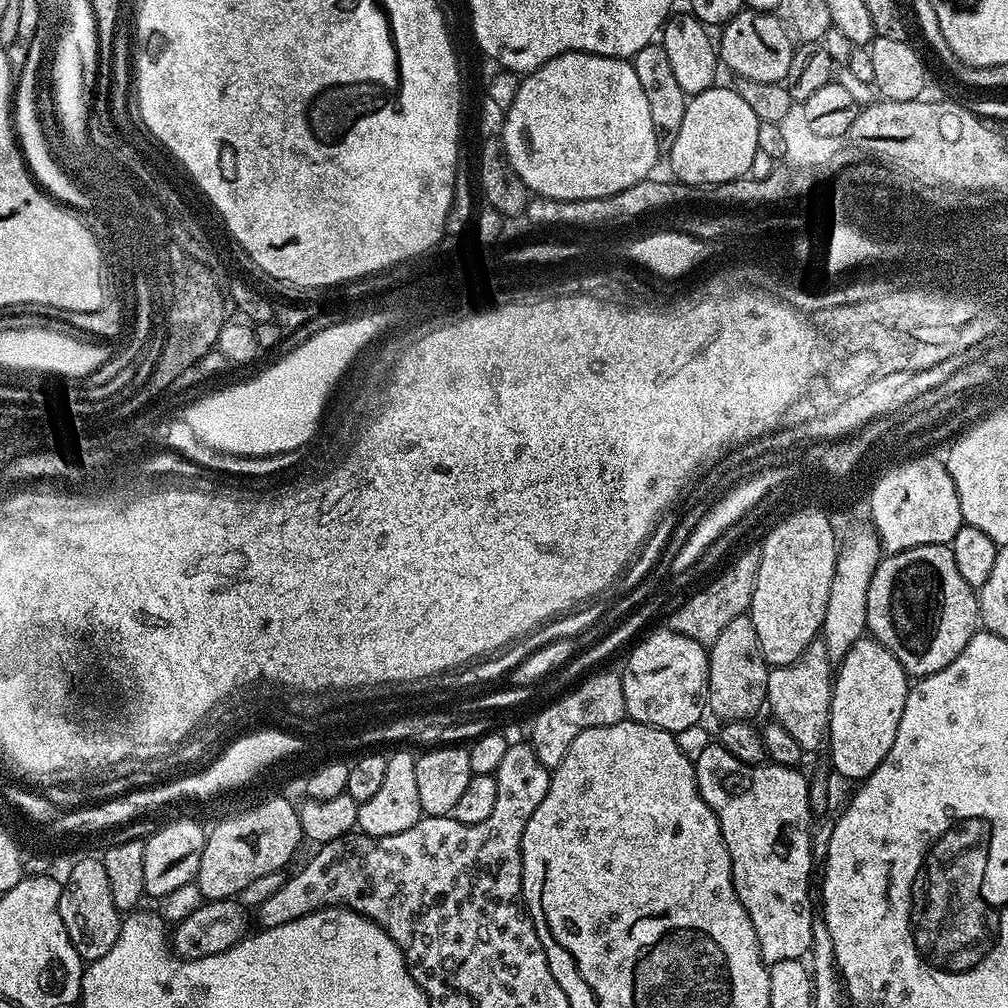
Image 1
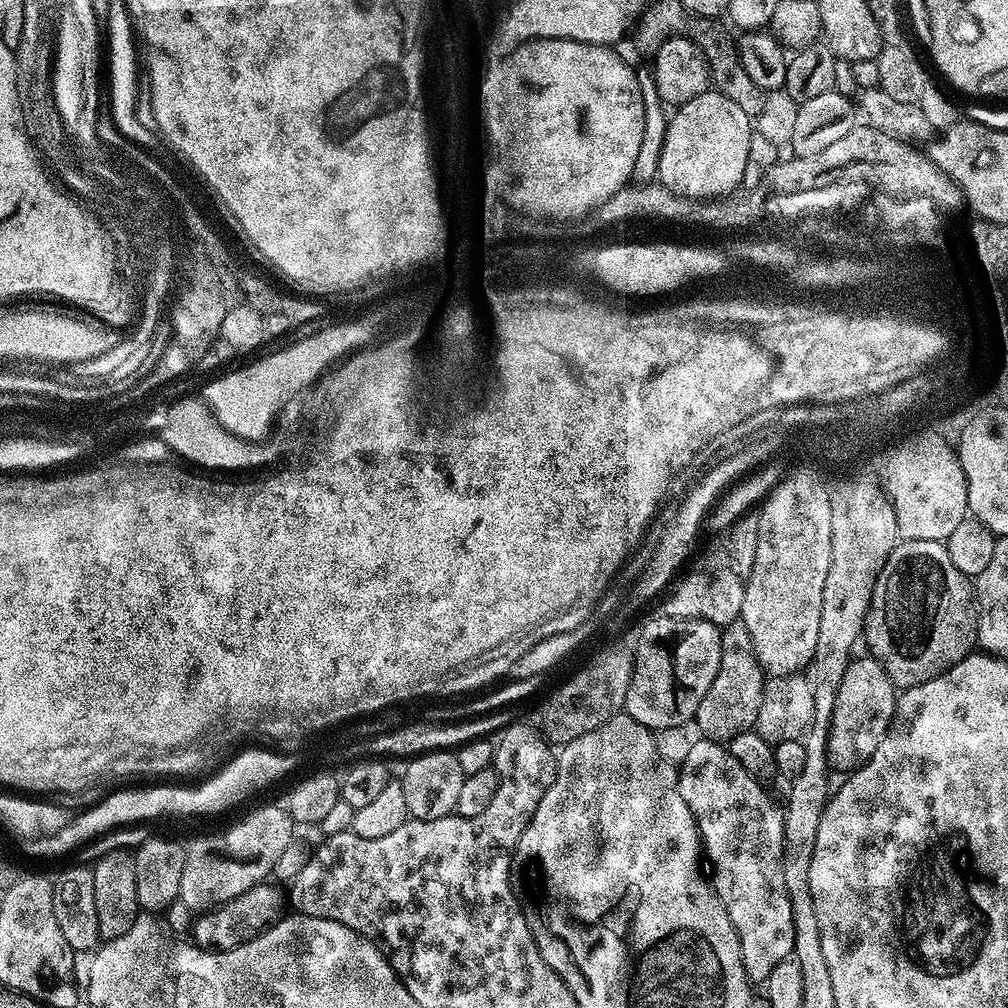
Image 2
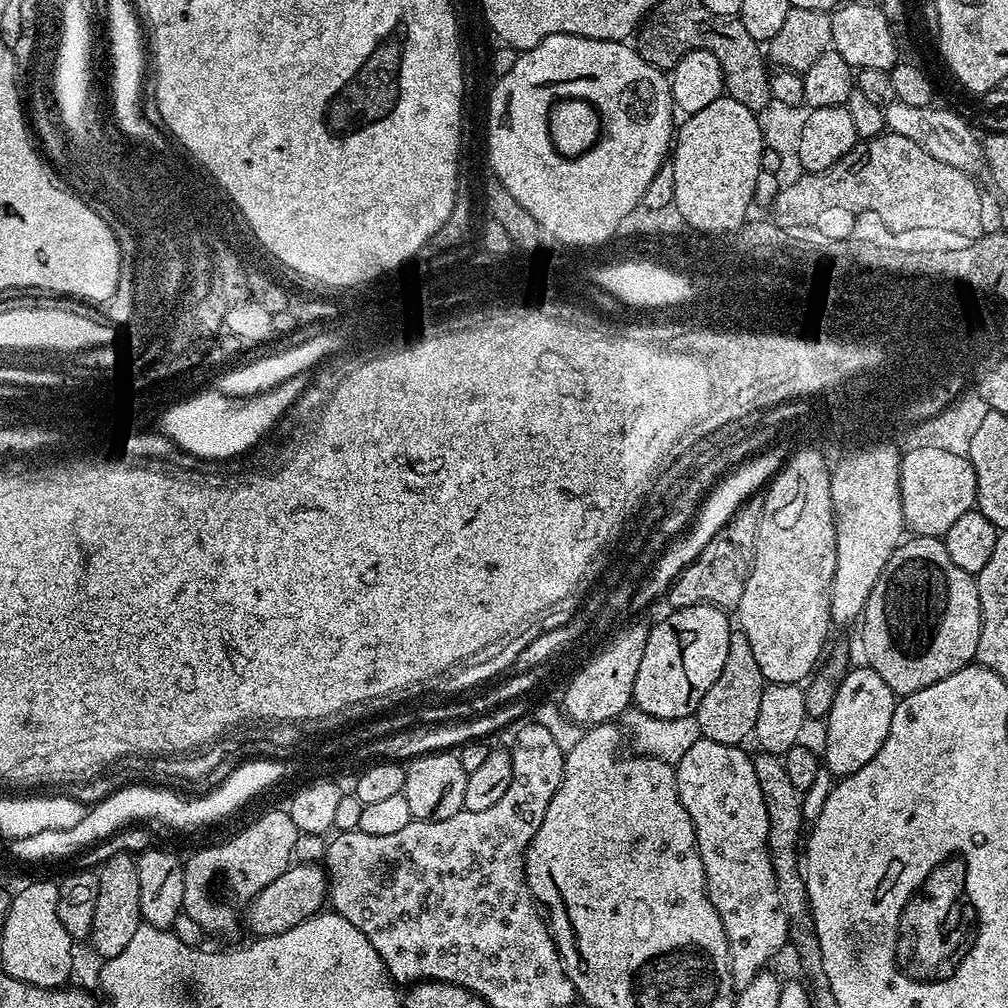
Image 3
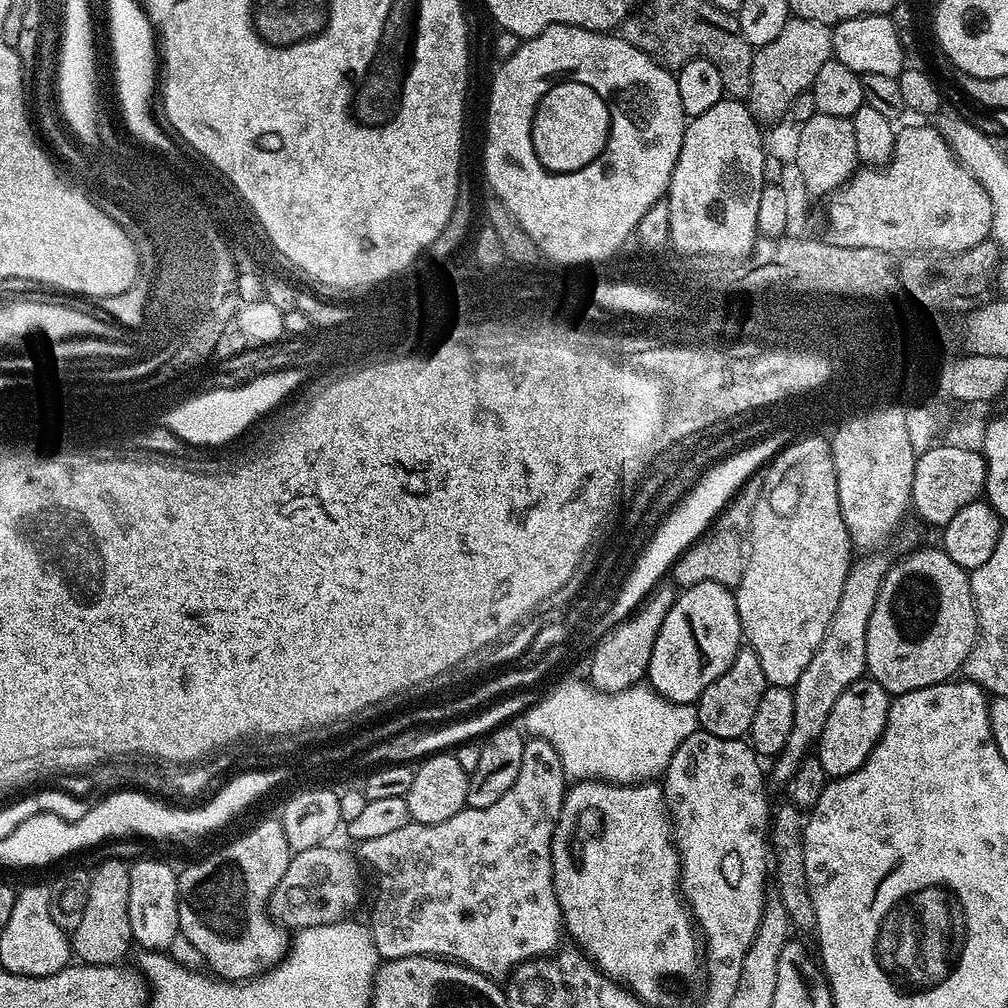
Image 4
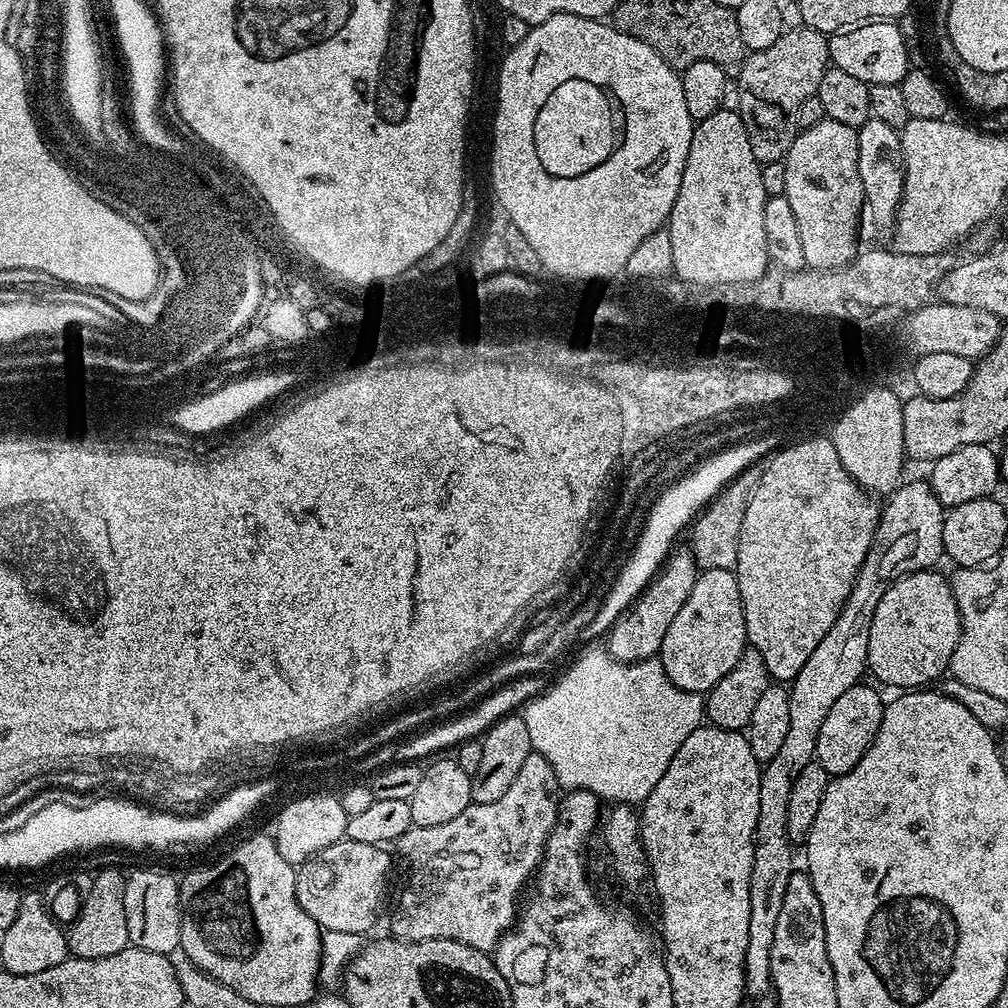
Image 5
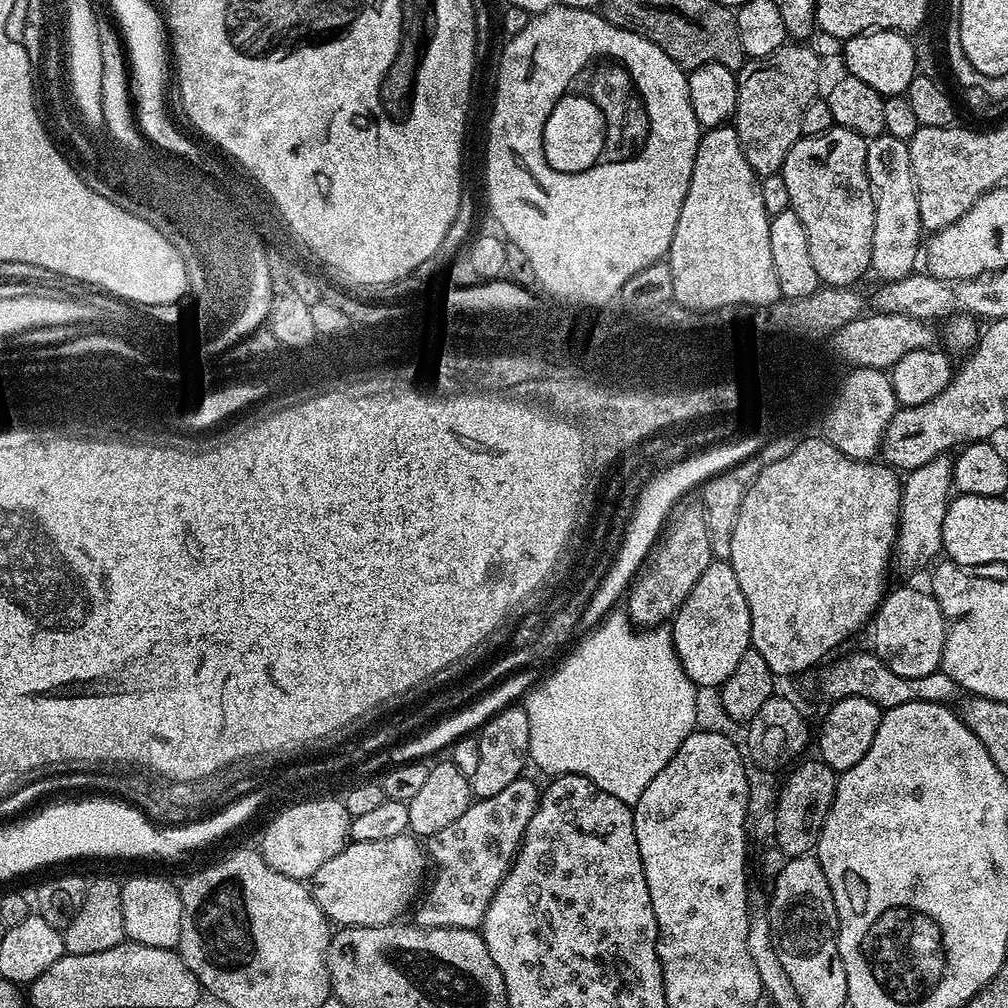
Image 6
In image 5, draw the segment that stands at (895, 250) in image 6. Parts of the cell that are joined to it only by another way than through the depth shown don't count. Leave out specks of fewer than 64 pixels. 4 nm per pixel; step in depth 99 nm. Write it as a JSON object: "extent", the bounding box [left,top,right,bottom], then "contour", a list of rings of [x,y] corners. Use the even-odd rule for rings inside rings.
{"extent":[857,118,905,229],"contour":[[[871,118],[857,132],[858,172],[863,180],[865,205],[867,211],[872,212],[873,222],[880,228],[889,229],[895,223],[905,186],[905,156],[899,129]]]}

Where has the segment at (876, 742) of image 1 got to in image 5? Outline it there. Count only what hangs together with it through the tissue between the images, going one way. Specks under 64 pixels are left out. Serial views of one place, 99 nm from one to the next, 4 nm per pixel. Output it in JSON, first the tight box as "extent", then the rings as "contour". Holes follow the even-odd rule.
{"extent":[815,682,885,777],"contour":[[[867,682],[855,684],[834,702],[830,714],[826,714],[826,722],[822,722],[822,730],[818,730],[815,758],[815,763],[822,765],[829,777],[841,776],[858,766],[858,758],[866,754],[878,734],[878,726],[882,726],[884,706],[885,701],[880,700],[879,694]]]}

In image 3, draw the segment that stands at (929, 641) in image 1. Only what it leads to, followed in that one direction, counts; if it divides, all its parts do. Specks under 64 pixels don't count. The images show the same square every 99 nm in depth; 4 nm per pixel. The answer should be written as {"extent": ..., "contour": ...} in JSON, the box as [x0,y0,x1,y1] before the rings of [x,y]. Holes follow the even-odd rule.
{"extent":[859,535,980,697],"contour":[[[913,535],[905,539],[886,562],[874,590],[870,590],[859,628],[860,644],[868,659],[865,660],[867,667],[873,668],[878,678],[882,678],[882,682],[886,682],[897,697],[926,690],[926,686],[934,686],[934,682],[950,678],[950,674],[976,660],[980,637],[980,599],[973,573],[962,570],[962,566],[954,566],[950,554],[946,554],[943,539]]]}

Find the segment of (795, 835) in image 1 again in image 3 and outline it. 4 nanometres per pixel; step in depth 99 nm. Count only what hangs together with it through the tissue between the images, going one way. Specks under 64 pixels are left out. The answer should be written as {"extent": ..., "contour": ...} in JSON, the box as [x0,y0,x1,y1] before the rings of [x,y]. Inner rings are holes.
{"extent":[674,738,789,990],"contour":[[[702,738],[698,742],[694,742],[694,746],[690,746],[690,750],[686,750],[686,754],[682,754],[682,758],[674,766],[676,769],[676,785],[678,786],[680,801],[682,802],[682,806],[686,806],[686,814],[690,814],[692,825],[696,831],[696,848],[700,851],[700,857],[702,858],[704,877],[706,878],[706,886],[708,887],[708,897],[714,906],[714,910],[718,912],[718,918],[722,920],[722,926],[726,930],[728,953],[732,955],[732,982],[740,990],[745,988],[761,972],[771,956],[779,954],[780,947],[783,944],[785,947],[789,943],[786,914],[778,902],[778,890],[774,882],[774,870],[770,866],[770,858],[768,857],[768,815],[766,814],[766,802],[764,801],[762,790],[758,786],[758,778],[754,774],[752,756],[749,753],[744,753],[744,750],[743,747],[734,744],[710,742]]]}

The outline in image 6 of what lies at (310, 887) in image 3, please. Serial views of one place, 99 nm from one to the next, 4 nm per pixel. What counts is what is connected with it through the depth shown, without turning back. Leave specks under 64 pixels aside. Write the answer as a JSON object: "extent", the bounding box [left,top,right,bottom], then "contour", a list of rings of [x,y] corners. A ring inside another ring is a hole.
{"extent":[310,834,426,928],"contour":[[[411,834],[383,842],[352,840],[330,862],[322,862],[310,877],[312,897],[329,921],[340,928],[395,924],[408,907],[408,911],[413,907],[421,891],[424,864],[426,868],[421,841]]]}

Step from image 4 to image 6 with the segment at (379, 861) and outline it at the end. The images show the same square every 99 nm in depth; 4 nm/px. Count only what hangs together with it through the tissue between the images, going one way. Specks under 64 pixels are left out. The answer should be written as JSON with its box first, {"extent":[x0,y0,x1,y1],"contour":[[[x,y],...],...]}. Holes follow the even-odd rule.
{"extent":[415,778,541,929],"contour":[[[527,778],[510,782],[506,790],[494,798],[476,800],[455,822],[450,822],[438,834],[427,837],[426,856],[436,867],[432,885],[419,897],[415,905],[415,923],[422,928],[471,928],[479,929],[490,906],[490,898],[498,890],[502,878],[512,865],[520,843],[524,841],[530,818],[540,804],[541,789]]]}

